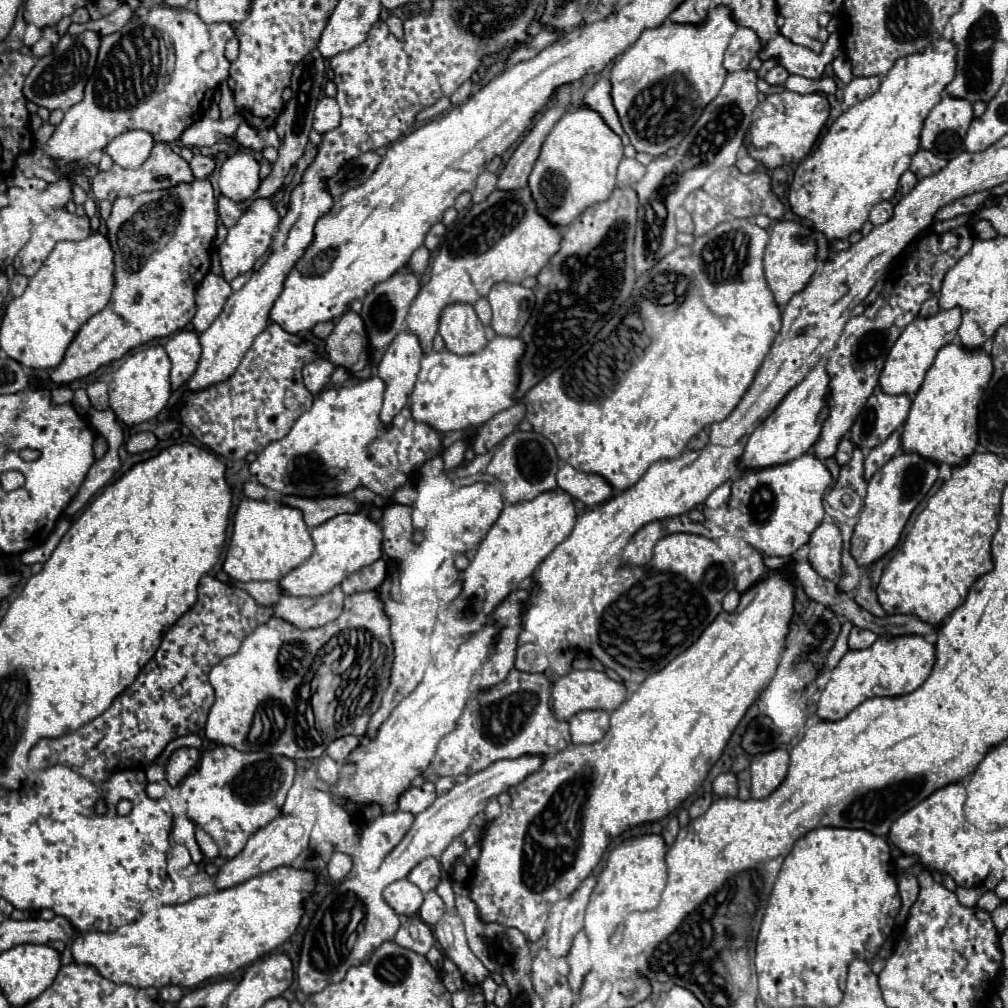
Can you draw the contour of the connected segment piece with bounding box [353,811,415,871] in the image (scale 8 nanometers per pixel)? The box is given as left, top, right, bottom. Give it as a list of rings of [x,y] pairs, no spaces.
[[[391,813],[391,815],[381,815],[377,817],[371,825],[363,829],[363,845],[359,841],[359,849],[353,855],[353,871],[377,871],[381,867],[381,861],[399,841],[403,835],[409,831],[413,823],[411,813]]]

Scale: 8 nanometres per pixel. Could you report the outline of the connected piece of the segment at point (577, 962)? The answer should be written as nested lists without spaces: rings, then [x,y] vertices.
[[[579,931],[573,939],[573,945],[571,945],[571,951],[567,955],[567,961],[569,961],[569,967],[571,967],[571,973],[569,973],[569,983],[571,983],[571,989],[575,991],[575,995],[579,993],[579,987],[583,983],[583,977],[587,975],[587,971],[591,969],[591,963],[589,963],[589,955],[587,955],[587,935],[583,931]]]

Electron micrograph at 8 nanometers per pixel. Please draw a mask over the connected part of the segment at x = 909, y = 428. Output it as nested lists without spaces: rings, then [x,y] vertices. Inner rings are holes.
[[[949,343],[939,349],[921,389],[913,397],[909,417],[905,421],[901,443],[905,453],[919,453],[937,465],[961,465],[977,445],[977,407],[993,373],[991,355],[979,349],[967,349]]]

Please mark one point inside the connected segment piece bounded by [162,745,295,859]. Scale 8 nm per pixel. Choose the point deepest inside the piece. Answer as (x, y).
(231, 794)

